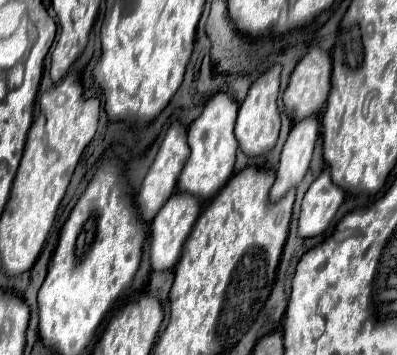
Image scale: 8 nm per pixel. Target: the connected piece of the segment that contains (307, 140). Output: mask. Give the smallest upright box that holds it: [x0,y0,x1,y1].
[269,114,319,202]

